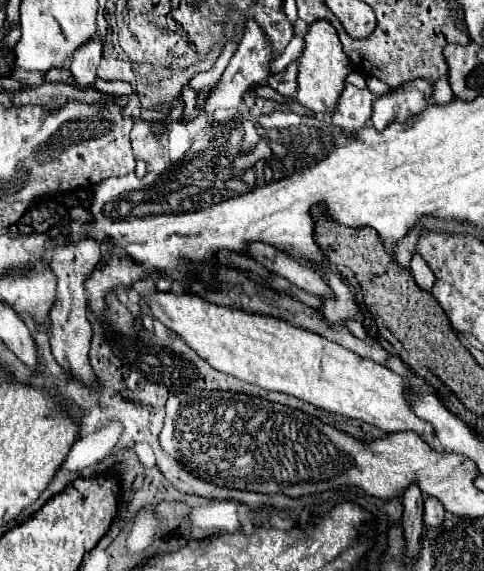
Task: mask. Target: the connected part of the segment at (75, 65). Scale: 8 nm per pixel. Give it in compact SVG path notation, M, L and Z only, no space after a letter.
M93 38L91 42L87 42L85 46L81 46L73 60L71 60L71 74L73 74L73 86L77 90L89 90L95 86L97 82L97 66L103 58L101 52L101 40Z

